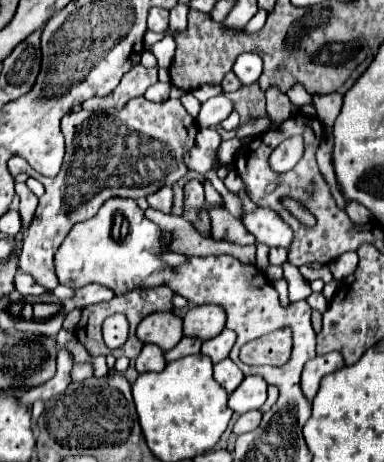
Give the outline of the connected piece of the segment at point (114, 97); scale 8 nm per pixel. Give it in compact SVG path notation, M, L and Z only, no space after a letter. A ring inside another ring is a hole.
M141 63L133 65L131 71L127 71L119 83L119 87L109 93L107 97L99 99L87 99L81 107L91 109L91 111L107 111L107 109L123 109L127 101L141 97L147 87L151 87L157 81L157 69L147 69Z

